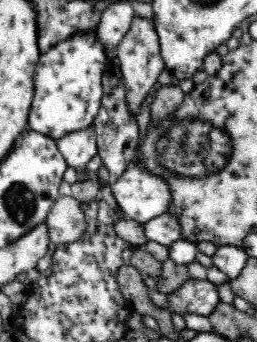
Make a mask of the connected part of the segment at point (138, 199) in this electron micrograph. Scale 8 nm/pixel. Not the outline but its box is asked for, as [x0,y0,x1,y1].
[109,164,172,222]

